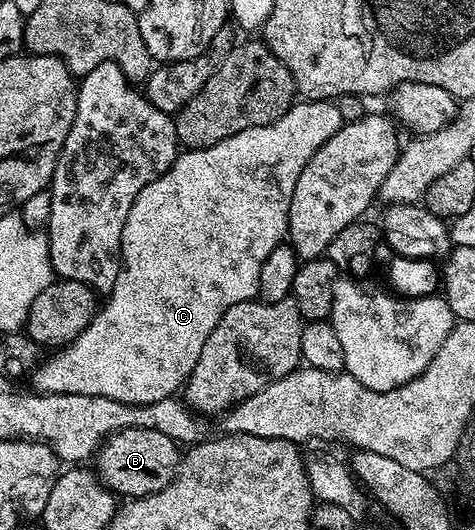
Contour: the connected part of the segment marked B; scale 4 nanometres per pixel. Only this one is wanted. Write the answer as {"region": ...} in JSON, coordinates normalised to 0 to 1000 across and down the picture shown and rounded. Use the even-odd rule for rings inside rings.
{"region":[[[263,809],[244,821],[232,821],[208,845],[196,866],[196,881],[208,898],[211,911],[244,936],[295,942],[301,934],[320,934],[364,900],[377,883],[381,864],[379,838],[364,834],[347,817],[331,817],[331,809]]]}

